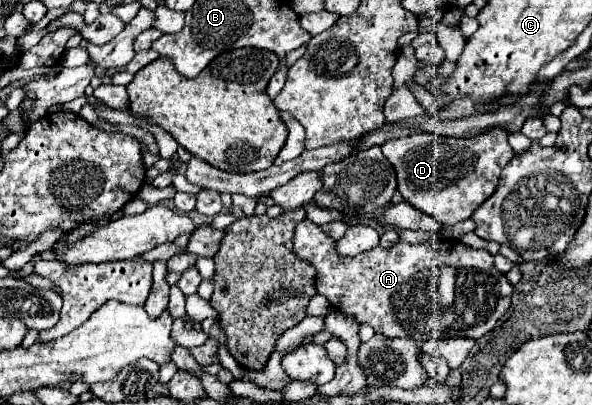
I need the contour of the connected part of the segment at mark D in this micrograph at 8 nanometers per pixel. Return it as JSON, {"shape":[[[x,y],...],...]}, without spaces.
{"shape":[[[494,128],[494,132],[486,132],[486,136],[476,136],[474,140],[438,138],[428,136],[428,132],[418,132],[406,138],[388,140],[386,144],[382,144],[382,154],[390,160],[390,164],[396,170],[398,192],[404,196],[404,200],[410,202],[414,208],[430,214],[440,226],[454,226],[462,220],[468,220],[472,212],[494,194],[502,168],[514,156],[514,150],[510,148],[506,136],[508,132],[502,132],[500,128]]]}

